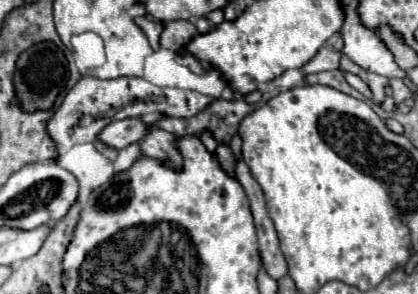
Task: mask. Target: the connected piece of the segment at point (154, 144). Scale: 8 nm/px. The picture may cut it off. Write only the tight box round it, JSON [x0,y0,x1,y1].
[140,125,182,167]

